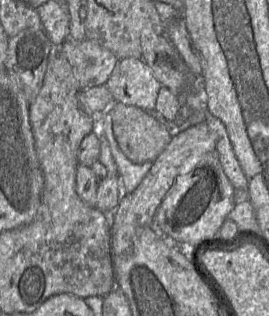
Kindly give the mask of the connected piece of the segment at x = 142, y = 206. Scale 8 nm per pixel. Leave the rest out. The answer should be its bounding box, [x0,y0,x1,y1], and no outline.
[108,121,216,254]

